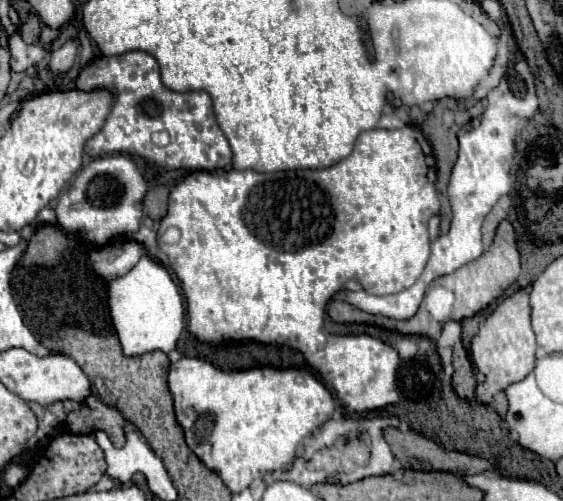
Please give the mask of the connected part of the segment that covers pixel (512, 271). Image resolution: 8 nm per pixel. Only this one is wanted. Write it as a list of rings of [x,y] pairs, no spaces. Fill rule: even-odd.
[[[502,221],[496,231],[496,241],[490,245],[490,251],[480,255],[478,259],[466,263],[452,275],[446,275],[444,283],[450,287],[456,295],[454,303],[454,321],[462,321],[466,317],[474,317],[478,311],[482,311],[488,303],[492,303],[496,297],[508,289],[516,277],[520,275],[520,257],[516,249],[516,239],[514,239],[514,229],[508,221]]]

